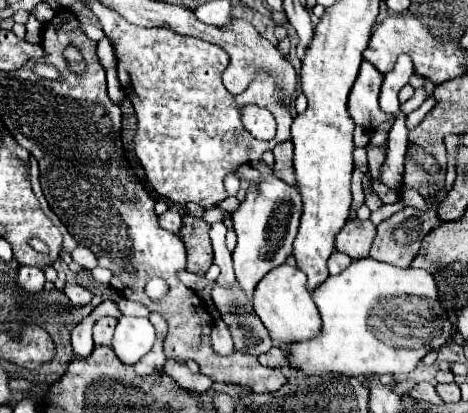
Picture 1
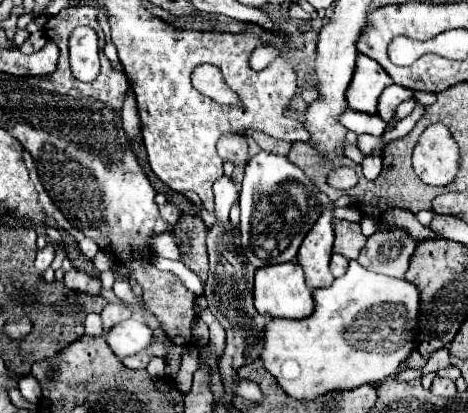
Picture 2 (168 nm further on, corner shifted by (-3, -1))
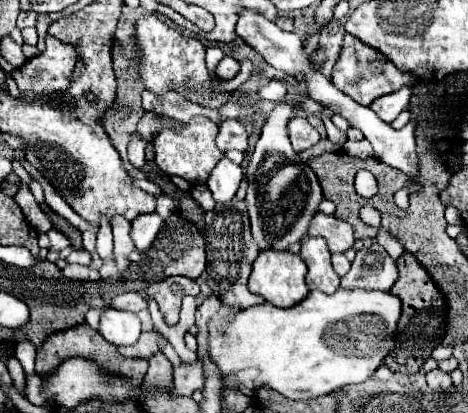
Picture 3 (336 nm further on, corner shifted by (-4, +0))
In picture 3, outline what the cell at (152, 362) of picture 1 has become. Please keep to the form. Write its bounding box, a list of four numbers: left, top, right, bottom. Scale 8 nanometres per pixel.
[118,330,160,360]

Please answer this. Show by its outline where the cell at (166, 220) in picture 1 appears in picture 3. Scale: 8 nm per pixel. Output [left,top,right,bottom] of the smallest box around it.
[156,194,174,218]

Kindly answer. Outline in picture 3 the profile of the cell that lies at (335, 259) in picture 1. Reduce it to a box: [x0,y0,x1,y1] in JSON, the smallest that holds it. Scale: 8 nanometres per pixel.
[332,254,350,276]

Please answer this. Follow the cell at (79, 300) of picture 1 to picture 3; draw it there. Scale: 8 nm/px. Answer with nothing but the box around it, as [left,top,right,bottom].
[64,264,100,280]

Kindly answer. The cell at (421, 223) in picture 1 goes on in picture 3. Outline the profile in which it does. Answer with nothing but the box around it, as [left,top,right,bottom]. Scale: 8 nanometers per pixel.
[342,246,398,290]

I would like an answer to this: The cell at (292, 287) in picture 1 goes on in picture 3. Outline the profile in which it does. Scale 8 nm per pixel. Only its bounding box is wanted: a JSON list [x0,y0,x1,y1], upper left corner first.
[248,250,310,308]

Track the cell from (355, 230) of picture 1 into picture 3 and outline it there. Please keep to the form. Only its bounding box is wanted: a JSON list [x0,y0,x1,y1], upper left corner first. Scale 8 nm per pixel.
[306,212,356,254]

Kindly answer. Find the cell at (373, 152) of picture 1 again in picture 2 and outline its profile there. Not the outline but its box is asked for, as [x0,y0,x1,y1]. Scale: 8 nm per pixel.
[357,135,387,155]

